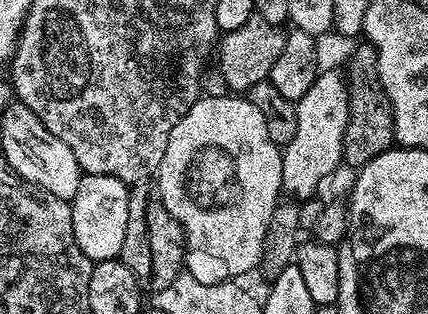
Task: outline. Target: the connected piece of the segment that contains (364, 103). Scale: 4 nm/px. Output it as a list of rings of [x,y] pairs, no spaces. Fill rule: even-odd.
[[[368,43],[358,44],[348,60],[349,118],[342,143],[343,161],[346,166],[348,164],[353,165],[352,167],[366,165],[380,153],[387,152],[395,141],[393,108],[383,91],[381,80],[377,77],[377,71],[374,68],[376,63],[377,53]]]

